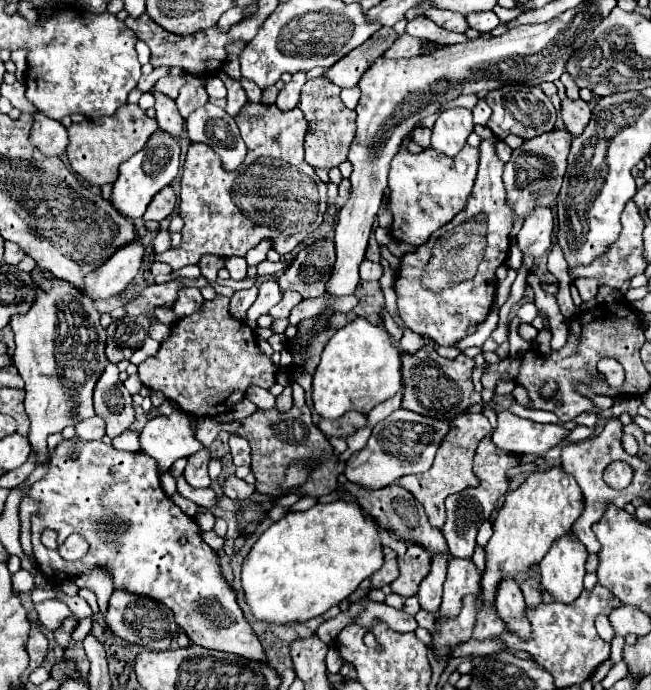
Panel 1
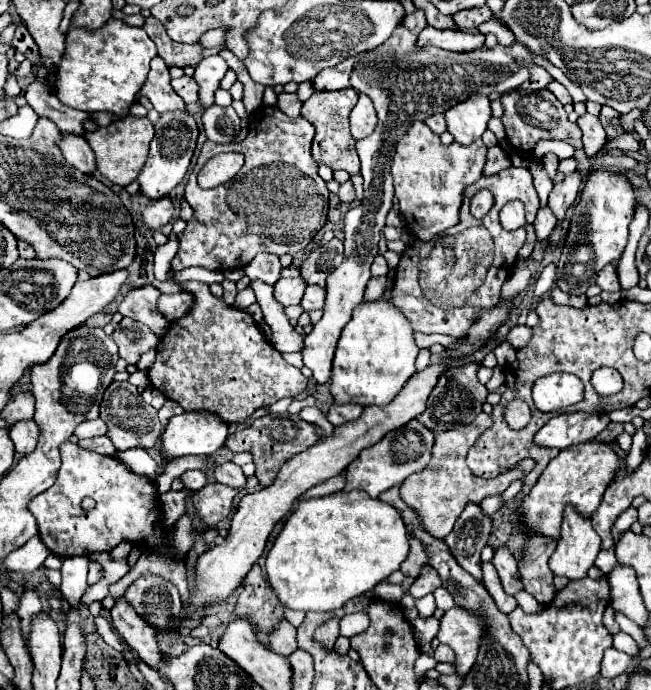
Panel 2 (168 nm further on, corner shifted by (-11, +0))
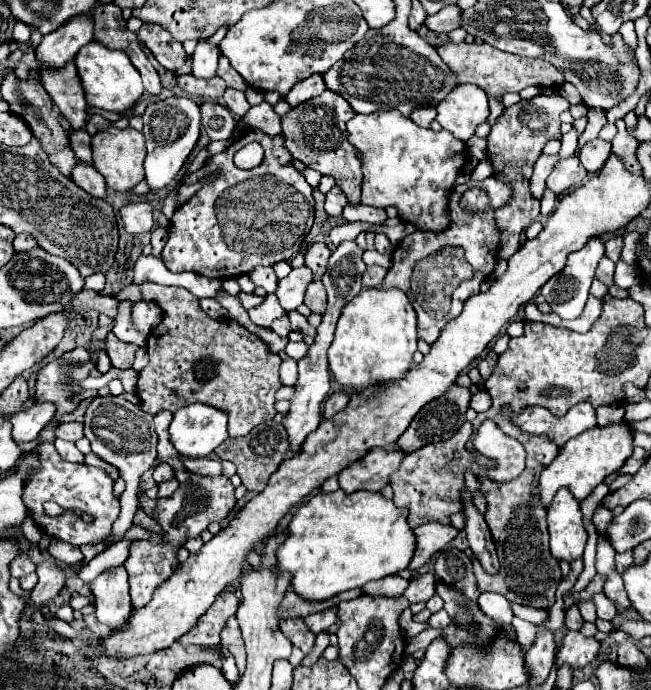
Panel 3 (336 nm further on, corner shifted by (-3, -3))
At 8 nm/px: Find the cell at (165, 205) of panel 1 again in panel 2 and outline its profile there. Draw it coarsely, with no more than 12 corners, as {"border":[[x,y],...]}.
{"border":[[168,197],[142,209],[142,219],[150,229],[166,225],[174,217]]}

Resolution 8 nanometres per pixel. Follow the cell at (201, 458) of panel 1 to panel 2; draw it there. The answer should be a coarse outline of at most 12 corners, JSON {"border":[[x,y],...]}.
{"border":[[186,471],[180,481],[186,489],[196,491],[206,483],[202,471]]}

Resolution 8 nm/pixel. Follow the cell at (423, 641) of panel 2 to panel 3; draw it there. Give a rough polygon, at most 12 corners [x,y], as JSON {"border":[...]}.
{"border":[[446,610],[432,614],[430,628],[446,628],[450,624]]}

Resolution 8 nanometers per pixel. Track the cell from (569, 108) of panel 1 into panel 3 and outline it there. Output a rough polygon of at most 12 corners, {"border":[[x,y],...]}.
{"border":[[588,142],[578,158],[588,172],[596,172],[610,156],[610,142]]}

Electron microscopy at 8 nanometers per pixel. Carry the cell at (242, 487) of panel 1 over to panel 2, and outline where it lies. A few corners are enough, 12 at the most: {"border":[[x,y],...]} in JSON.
{"border":[[230,461],[216,465],[218,483],[244,489],[246,475]]}

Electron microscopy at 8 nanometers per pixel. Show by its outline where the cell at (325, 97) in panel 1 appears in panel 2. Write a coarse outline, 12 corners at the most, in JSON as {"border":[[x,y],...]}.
{"border":[[352,87],[316,91],[300,115],[316,127],[312,157],[360,173],[348,115]]}

